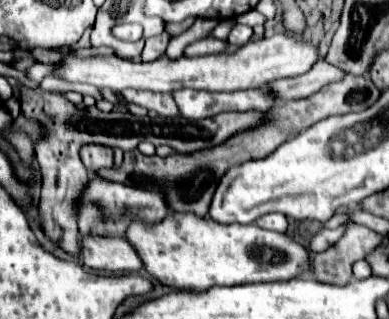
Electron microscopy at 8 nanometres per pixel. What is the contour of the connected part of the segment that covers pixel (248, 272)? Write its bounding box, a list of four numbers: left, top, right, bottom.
[127,213,311,293]

